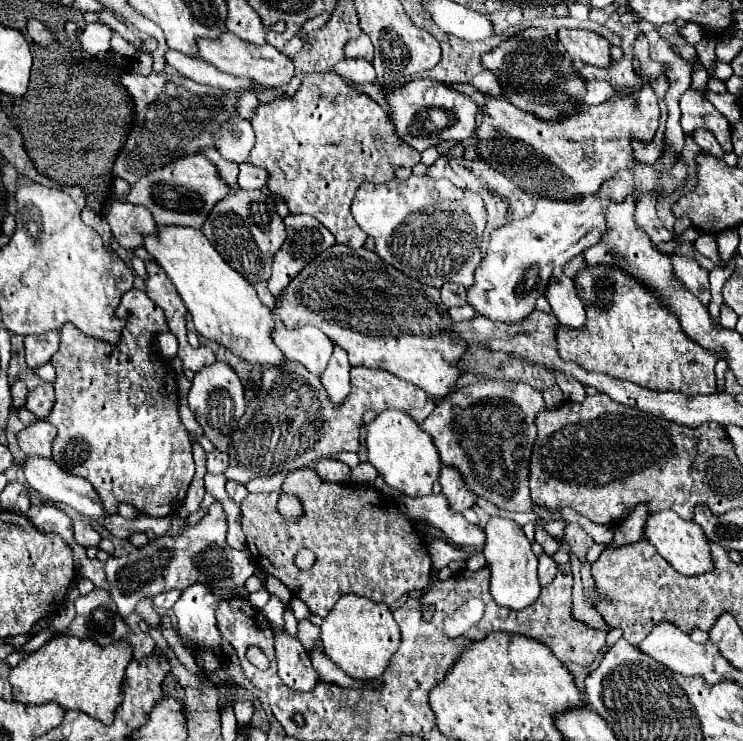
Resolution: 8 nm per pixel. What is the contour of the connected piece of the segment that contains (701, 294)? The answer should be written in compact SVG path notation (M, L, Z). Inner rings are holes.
M671 253L671 265L673 273L681 283L689 285L689 291L699 297L699 301L707 307L711 301L711 291L709 291L709 269L701 267L695 259L687 255L675 255Z

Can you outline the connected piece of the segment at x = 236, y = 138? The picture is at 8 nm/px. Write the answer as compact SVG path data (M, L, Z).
M243 117L231 119L231 123L227 123L227 127L223 127L223 131L215 135L215 139L219 139L215 149L221 151L225 159L235 161L235 163L245 163L255 143L253 127Z

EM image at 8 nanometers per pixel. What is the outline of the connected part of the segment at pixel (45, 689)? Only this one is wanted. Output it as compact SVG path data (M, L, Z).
M63 633L47 641L37 651L25 655L11 669L9 681L13 685L15 699L25 705L55 701L63 709L77 709L101 723L111 723L117 707L123 703L123 679L131 659L133 653L127 641L99 647L91 639L77 639L75 635Z

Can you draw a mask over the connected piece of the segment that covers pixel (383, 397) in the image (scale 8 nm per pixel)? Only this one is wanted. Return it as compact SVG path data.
M285 361L279 369L267 375L267 387L261 383L259 393L249 401L243 417L239 419L239 429L233 433L231 447L227 451L229 467L223 475L225 479L235 479L245 485L255 477L313 467L317 461L343 451L357 453L363 413L369 409L375 413L385 409L403 409L421 423L435 409L435 401L427 399L427 395L423 395L423 391L413 383L387 371L353 367L351 393L343 405L335 407L327 397L319 375L313 375L297 361Z

